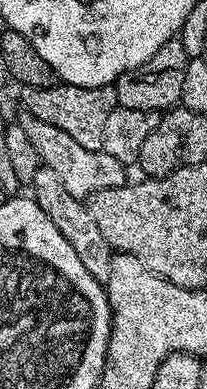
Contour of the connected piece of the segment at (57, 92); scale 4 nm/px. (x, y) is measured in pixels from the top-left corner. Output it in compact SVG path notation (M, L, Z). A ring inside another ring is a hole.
M58 83L42 89L25 89L24 108L35 119L43 119L43 123L51 123L51 127L59 127L59 131L67 131L71 139L75 139L87 151L103 149L103 126L111 111L117 108L117 91L113 85L103 87L75 87Z

